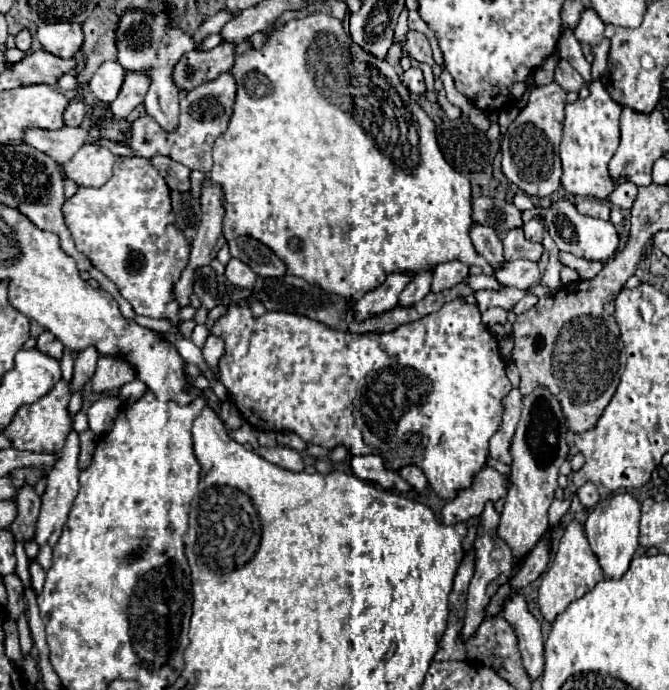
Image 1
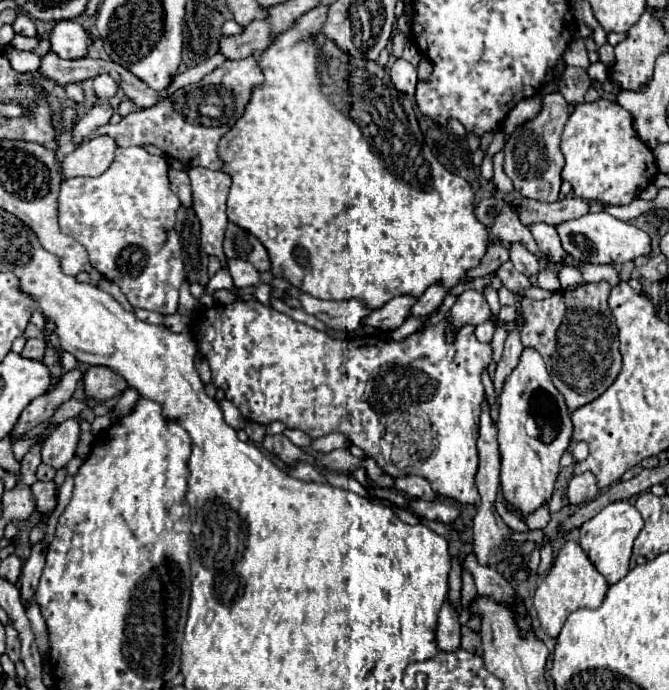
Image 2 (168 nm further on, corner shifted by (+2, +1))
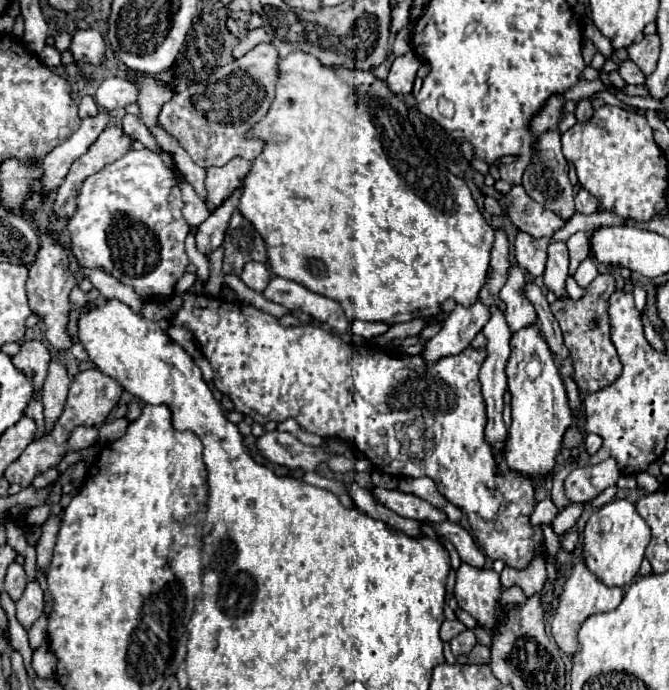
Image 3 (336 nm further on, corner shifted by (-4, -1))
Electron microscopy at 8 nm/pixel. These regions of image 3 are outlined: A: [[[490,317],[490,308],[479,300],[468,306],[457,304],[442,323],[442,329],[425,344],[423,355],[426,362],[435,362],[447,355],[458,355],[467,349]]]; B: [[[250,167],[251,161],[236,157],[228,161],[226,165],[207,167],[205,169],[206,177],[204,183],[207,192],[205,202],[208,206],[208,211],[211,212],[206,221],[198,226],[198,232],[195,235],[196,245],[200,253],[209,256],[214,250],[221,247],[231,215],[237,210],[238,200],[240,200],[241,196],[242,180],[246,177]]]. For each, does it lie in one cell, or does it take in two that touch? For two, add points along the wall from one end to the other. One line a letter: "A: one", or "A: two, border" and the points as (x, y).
A: one
B: two, border (240, 188), (220, 206), (211, 211)

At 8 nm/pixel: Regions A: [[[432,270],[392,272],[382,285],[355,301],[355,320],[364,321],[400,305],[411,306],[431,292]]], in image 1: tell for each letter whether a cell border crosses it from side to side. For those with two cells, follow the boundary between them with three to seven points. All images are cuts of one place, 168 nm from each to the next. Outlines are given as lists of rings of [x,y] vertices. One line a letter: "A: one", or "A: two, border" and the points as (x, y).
A: two, border (415, 273), (399, 294), (399, 304)

